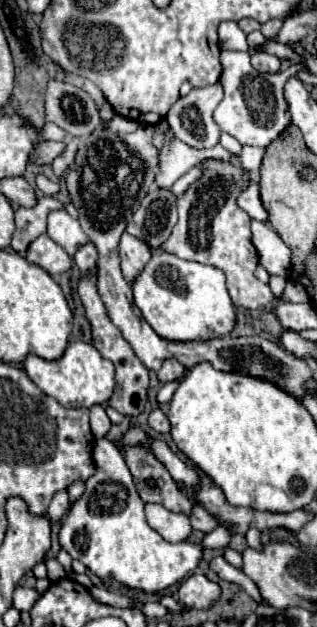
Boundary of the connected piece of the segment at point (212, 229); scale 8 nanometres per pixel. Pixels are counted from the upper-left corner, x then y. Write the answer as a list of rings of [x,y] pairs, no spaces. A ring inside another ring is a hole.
[[[206,160],[204,166],[208,166],[208,170],[204,170],[204,178],[200,178],[200,182],[196,182],[196,186],[192,186],[184,198],[178,198],[180,220],[164,244],[164,252],[182,260],[220,268],[226,274],[226,286],[232,304],[256,312],[274,304],[274,296],[270,286],[254,276],[254,268],[258,266],[258,252],[252,244],[250,216],[236,204],[236,198],[244,188],[246,172],[236,162]]]

